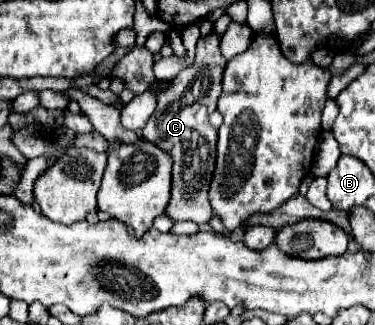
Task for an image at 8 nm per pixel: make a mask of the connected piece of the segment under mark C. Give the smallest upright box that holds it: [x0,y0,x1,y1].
[143,30,227,224]

